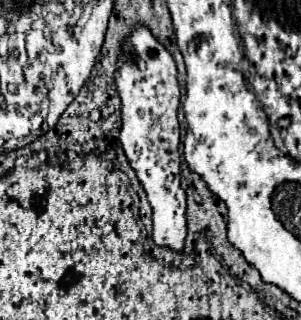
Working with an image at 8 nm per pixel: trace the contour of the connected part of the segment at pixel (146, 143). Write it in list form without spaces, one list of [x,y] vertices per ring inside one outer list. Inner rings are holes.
[[[144,25],[136,27],[124,45],[122,67],[118,71],[116,85],[122,99],[120,141],[130,167],[136,171],[136,177],[144,185],[148,201],[154,209],[154,241],[156,245],[166,245],[174,251],[180,251],[186,237],[186,193],[180,187],[180,133],[176,119],[180,105],[180,87],[176,81],[176,65],[172,55]],[[130,49],[136,51],[138,59],[142,59],[148,69],[140,71],[130,63],[126,55]]]

